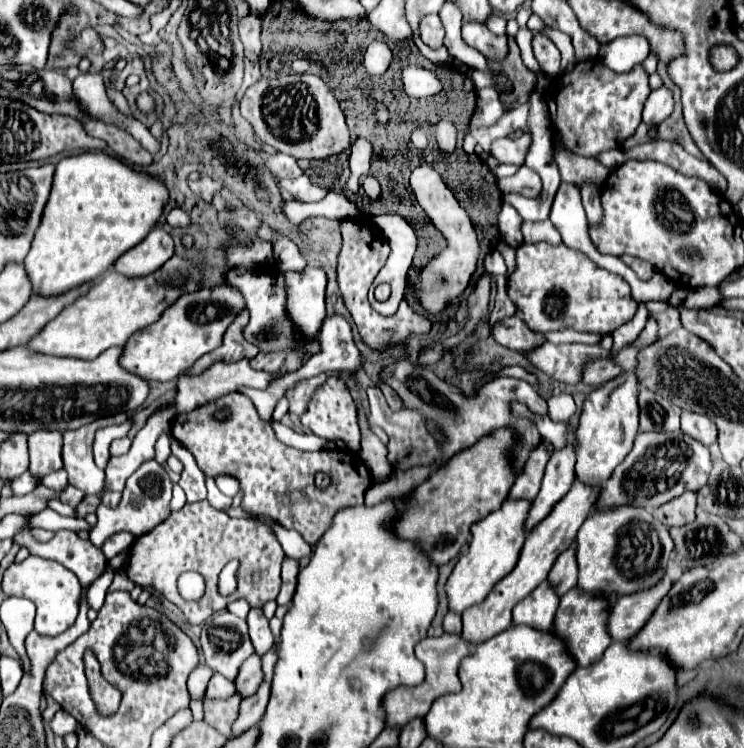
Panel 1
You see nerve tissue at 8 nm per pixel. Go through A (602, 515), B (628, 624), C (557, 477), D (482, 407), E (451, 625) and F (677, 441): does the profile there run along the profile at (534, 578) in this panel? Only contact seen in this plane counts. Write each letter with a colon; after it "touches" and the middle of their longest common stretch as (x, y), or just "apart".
A: touches (583, 522)
B: apart
C: touches (554, 505)
D: apart
E: touches (462, 622)
F: touches (599, 494)

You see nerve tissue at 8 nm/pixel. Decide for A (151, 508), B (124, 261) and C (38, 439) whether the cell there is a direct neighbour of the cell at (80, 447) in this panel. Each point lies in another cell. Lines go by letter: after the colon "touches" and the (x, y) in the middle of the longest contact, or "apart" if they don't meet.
A: touches (115, 506)
B: apart
C: touches (61, 451)

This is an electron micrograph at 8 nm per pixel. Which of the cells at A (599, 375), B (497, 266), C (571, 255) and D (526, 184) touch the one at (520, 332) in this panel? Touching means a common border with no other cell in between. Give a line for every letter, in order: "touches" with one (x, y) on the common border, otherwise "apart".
A: apart
B: apart
C: touches (527, 325)
D: apart

